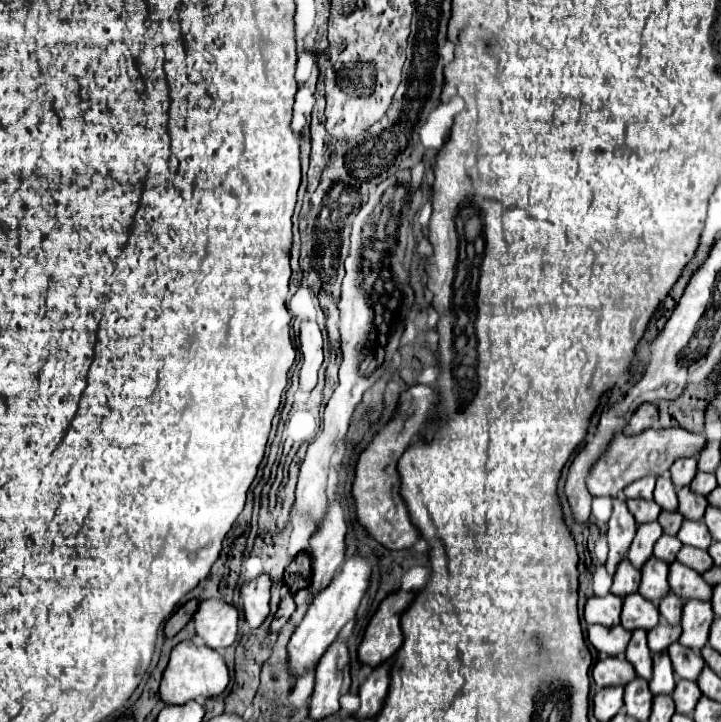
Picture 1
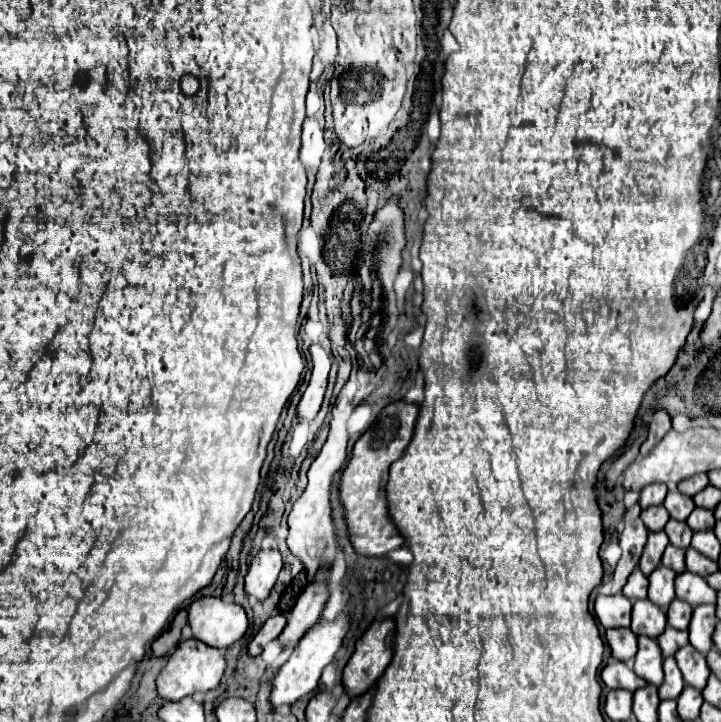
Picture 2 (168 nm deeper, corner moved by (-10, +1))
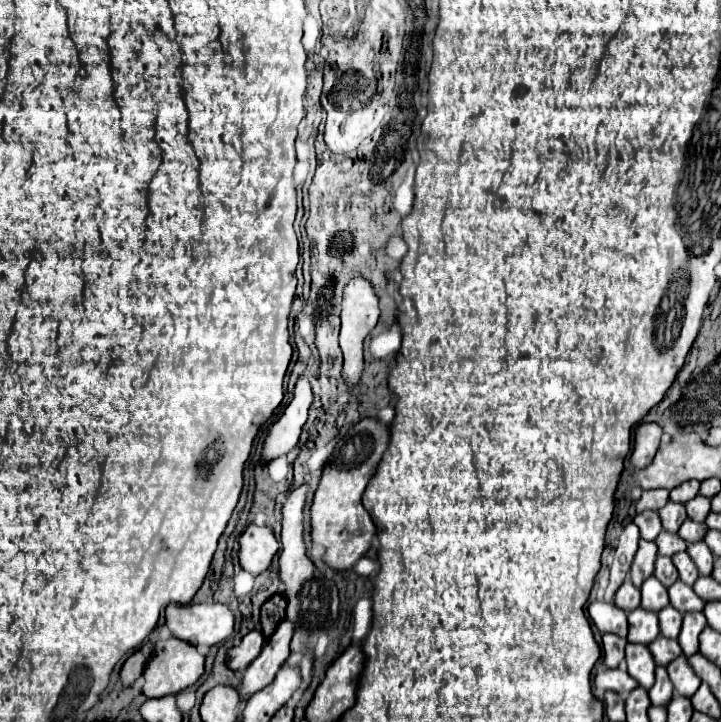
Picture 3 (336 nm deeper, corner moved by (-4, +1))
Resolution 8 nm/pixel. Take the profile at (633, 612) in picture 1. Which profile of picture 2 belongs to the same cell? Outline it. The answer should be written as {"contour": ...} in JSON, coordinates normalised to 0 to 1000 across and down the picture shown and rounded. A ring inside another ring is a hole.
{"contour":[[[885,831],[877,839],[877,867],[874,873],[882,881],[902,881],[913,884],[924,870],[924,848],[904,837],[902,831]]]}

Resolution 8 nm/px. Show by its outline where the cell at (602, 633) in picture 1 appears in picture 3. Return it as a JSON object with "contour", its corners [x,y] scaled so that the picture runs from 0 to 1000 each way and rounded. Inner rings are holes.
{"contour":[[[838,878],[835,881],[838,920],[843,925],[854,925],[860,920],[860,914],[865,911],[865,895],[868,895],[868,886],[865,884],[857,884],[852,878]]]}

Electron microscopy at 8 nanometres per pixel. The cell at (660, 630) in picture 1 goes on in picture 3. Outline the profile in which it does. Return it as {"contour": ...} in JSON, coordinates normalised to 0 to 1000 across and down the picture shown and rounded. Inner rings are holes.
{"contour":[[[913,881],[899,895],[899,900],[904,903],[913,922],[926,922],[926,917],[932,917],[935,911],[940,911],[946,906],[946,898],[940,895],[940,889],[929,886],[929,884],[921,884],[921,881]]]}

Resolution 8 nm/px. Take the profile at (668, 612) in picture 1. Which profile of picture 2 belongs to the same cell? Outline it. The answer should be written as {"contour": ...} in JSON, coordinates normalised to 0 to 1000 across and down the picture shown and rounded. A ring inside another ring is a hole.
{"contour":[[[932,831],[929,842],[926,842],[926,864],[938,873],[951,873],[957,864],[957,853],[960,853],[960,839],[954,834],[946,831]]]}

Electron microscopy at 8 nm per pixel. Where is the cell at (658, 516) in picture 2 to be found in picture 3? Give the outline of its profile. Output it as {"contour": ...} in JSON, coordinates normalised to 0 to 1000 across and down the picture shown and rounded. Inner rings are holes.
{"contour":[[[896,706],[890,712],[882,712],[879,726],[888,731],[888,742],[893,748],[910,748],[910,742],[918,737],[918,726],[915,726],[915,715],[907,706]]]}

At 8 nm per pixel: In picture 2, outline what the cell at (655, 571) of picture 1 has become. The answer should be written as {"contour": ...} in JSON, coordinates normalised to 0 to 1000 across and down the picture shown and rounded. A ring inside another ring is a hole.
{"contour":[[[913,784],[902,798],[902,812],[899,812],[899,831],[910,834],[913,839],[918,839],[921,845],[926,842],[926,837],[938,828],[935,823],[935,801],[938,792],[932,787],[924,784]]]}

